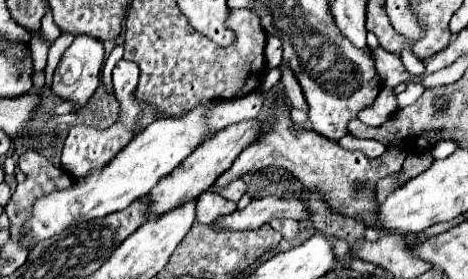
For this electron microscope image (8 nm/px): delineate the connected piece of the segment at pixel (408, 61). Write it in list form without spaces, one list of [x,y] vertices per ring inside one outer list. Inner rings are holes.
[[[409,46],[405,48],[405,52],[403,52],[403,66],[409,70],[409,72],[417,72],[419,76],[421,74],[425,74],[425,64],[421,62],[421,60],[417,60],[413,54],[411,54],[411,50],[409,50]]]

